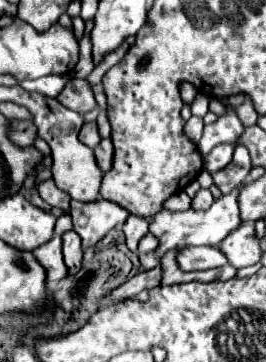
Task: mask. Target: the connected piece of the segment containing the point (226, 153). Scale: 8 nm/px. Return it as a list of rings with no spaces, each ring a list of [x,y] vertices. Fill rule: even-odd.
[[[220,144],[220,146],[216,146],[208,154],[208,158],[206,158],[206,170],[212,174],[212,172],[218,172],[224,166],[228,166],[230,160],[232,160],[232,152],[234,152],[232,144]]]

